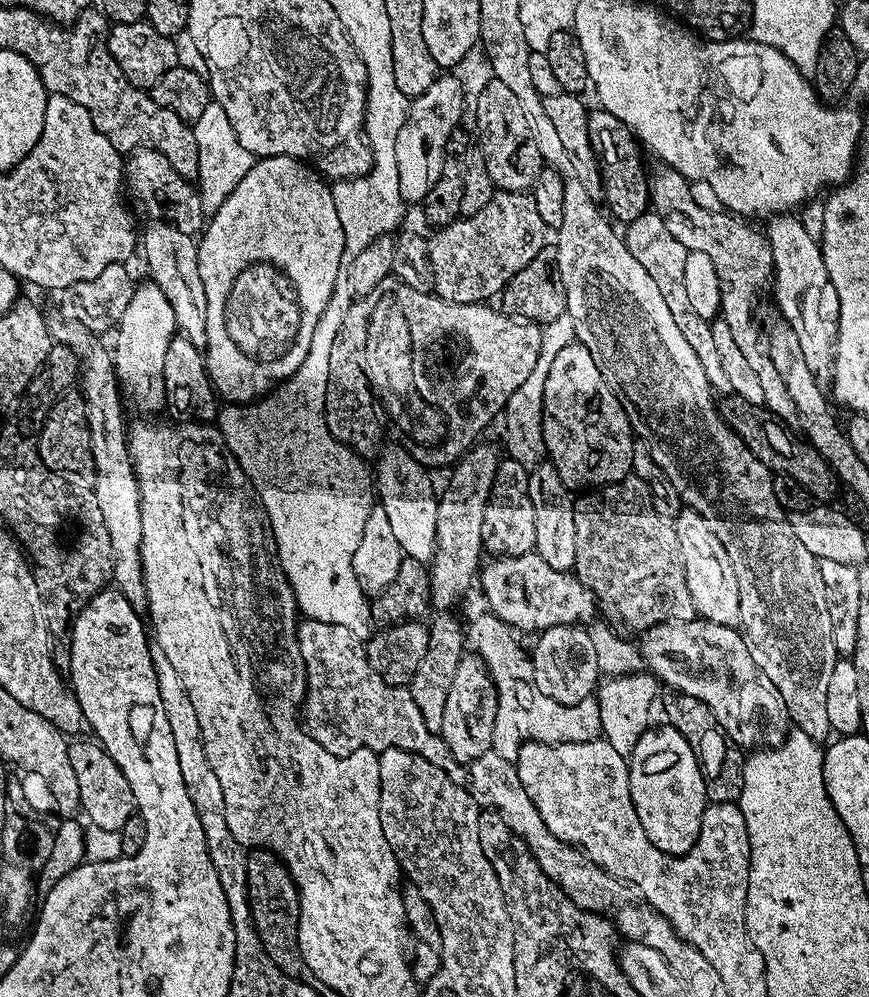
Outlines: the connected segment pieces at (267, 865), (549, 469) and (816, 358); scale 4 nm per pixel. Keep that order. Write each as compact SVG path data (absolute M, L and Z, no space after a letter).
M266 848L249 851L244 857L246 882L248 883L248 905L253 914L253 924L266 954L286 973L299 977L304 968L300 956L300 943L296 941L296 922L300 919L300 891L292 881L292 875L283 860Z
M550 460L540 461L535 468L531 469L528 474L528 481L524 485L526 498L532 504L530 507L530 526L532 535L534 534L534 550L538 556L543 558L548 566L553 566L554 569L560 571L569 571L574 565L575 550L574 550L574 522L572 520L572 505L573 501L568 500L568 484L561 478L560 471L555 464Z
M773 214L767 217L766 224L766 237L772 251L770 292L776 295L775 307L794 328L810 374L821 386L827 385L832 378L836 357L836 338L840 321L838 290L834 290L830 282L830 274L826 270L826 262L818 241L806 234L806 226L802 226L799 215Z

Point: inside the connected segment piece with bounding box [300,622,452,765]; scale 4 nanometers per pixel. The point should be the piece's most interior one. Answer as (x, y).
(349, 706)

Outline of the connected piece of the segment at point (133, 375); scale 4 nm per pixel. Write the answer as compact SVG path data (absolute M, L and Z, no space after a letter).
M137 283L133 287L130 304L114 329L114 367L116 383L123 399L132 400L133 406L140 412L152 412L155 408L165 407L162 365L166 350L177 332L174 306L166 302L166 294L162 294L162 290L154 283Z

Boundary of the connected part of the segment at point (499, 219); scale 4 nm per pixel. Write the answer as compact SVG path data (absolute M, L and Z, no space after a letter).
M497 191L491 203L473 216L431 234L428 258L432 264L432 288L449 304L478 304L491 301L491 296L499 297L510 278L546 248L546 229L528 192Z

